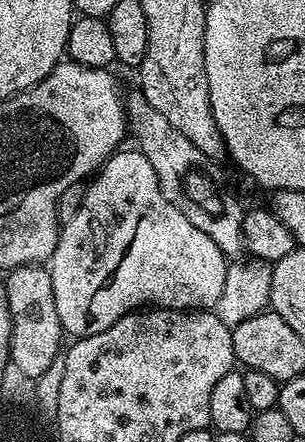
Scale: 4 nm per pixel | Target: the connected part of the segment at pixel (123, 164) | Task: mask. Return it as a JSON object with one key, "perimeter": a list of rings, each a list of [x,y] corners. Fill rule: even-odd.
{"perimeter":[[[130,148],[112,153],[103,162],[98,172],[90,178],[91,186],[89,184],[86,186],[81,207],[77,211],[77,215],[74,215],[73,219],[69,219],[62,226],[59,242],[49,262],[53,279],[53,299],[57,302],[57,319],[61,319],[64,334],[75,339],[97,335],[97,331],[105,331],[105,327],[113,327],[113,323],[117,323],[117,319],[121,319],[125,314],[142,310],[144,307],[214,310],[215,304],[221,299],[221,290],[225,287],[225,275],[229,261],[224,257],[221,247],[217,247],[217,243],[213,243],[213,239],[209,239],[209,235],[205,235],[205,231],[193,227],[193,223],[189,223],[189,219],[185,219],[185,215],[181,215],[181,211],[177,211],[177,207],[173,207],[173,203],[169,203],[169,199],[165,199],[165,195],[161,195],[159,180],[153,171],[153,166],[149,164],[149,159],[145,159],[145,155],[140,153],[138,148]]]}

